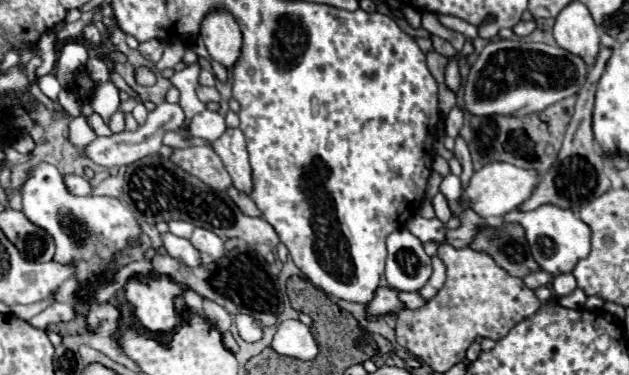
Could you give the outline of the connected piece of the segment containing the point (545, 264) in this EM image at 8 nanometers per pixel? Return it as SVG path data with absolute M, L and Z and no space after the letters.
M542 205L534 211L518 211L516 221L526 229L526 239L534 261L542 271L552 273L554 277L570 273L576 263L590 253L590 227L572 211L560 209L556 205Z

